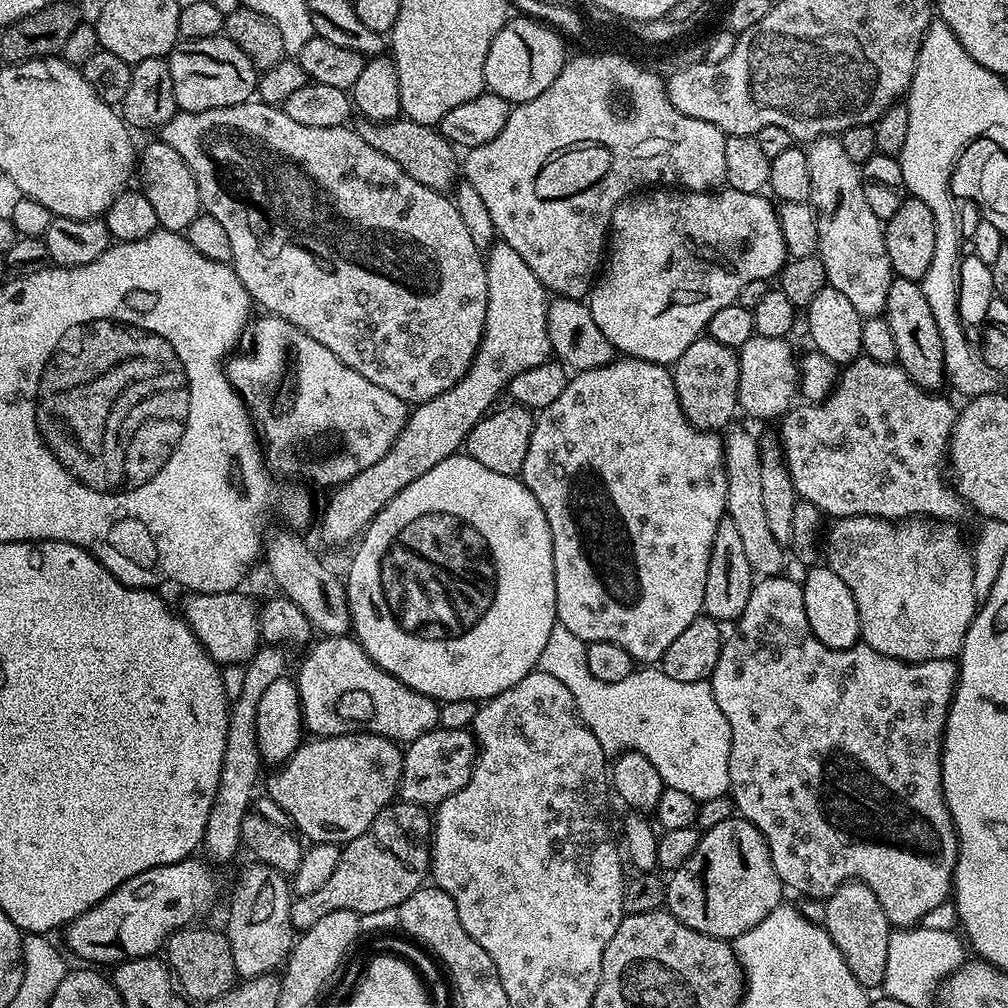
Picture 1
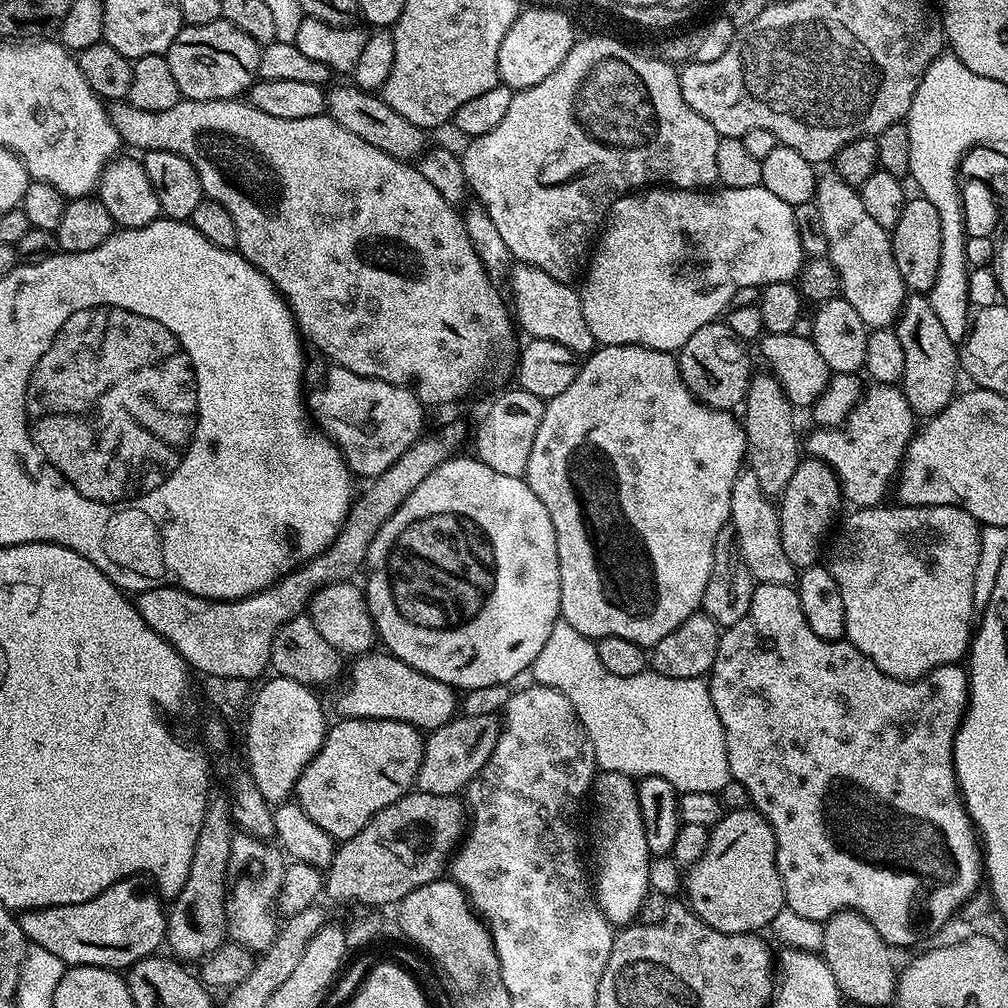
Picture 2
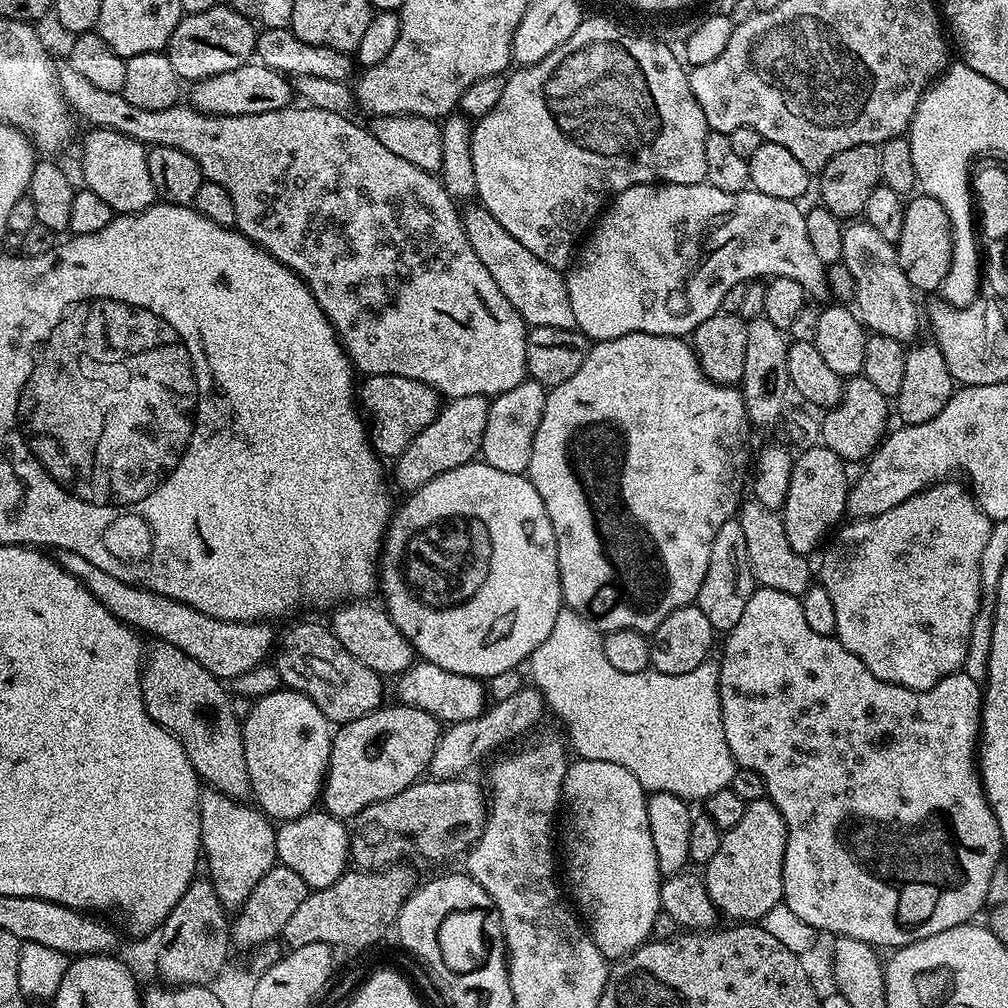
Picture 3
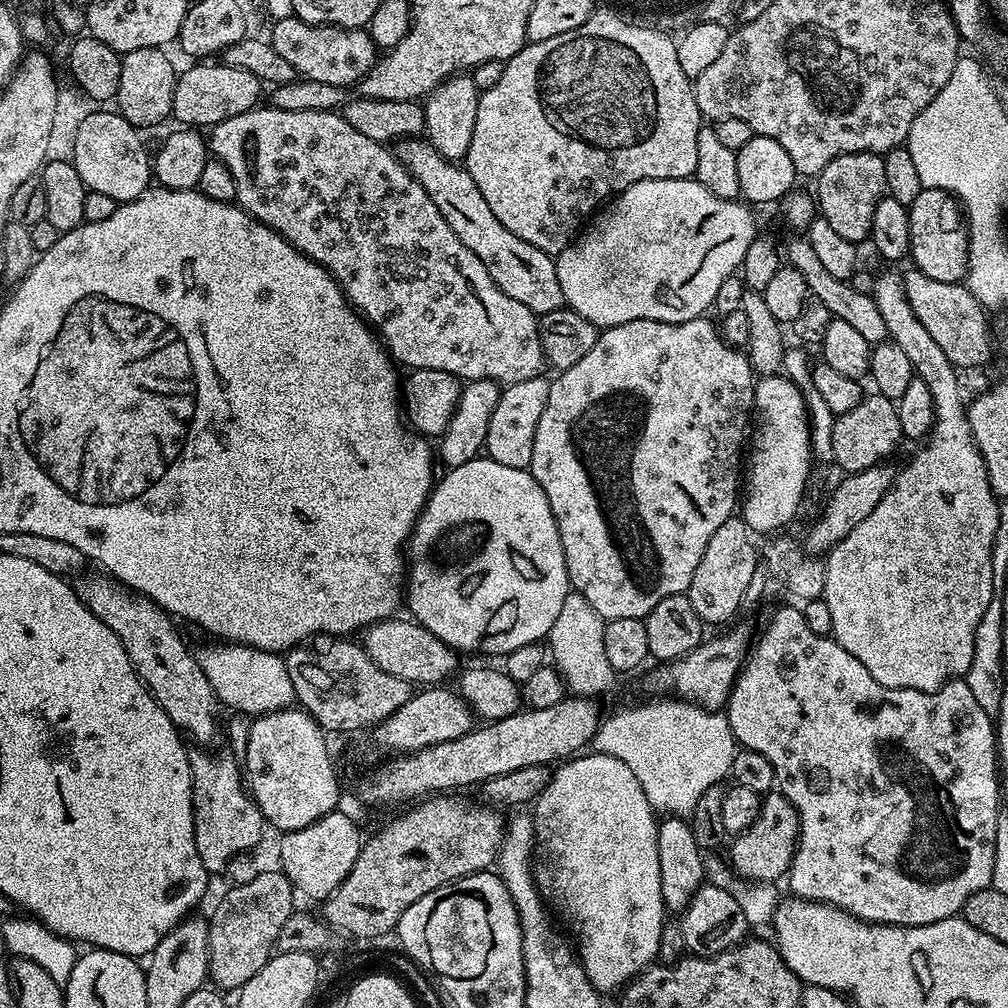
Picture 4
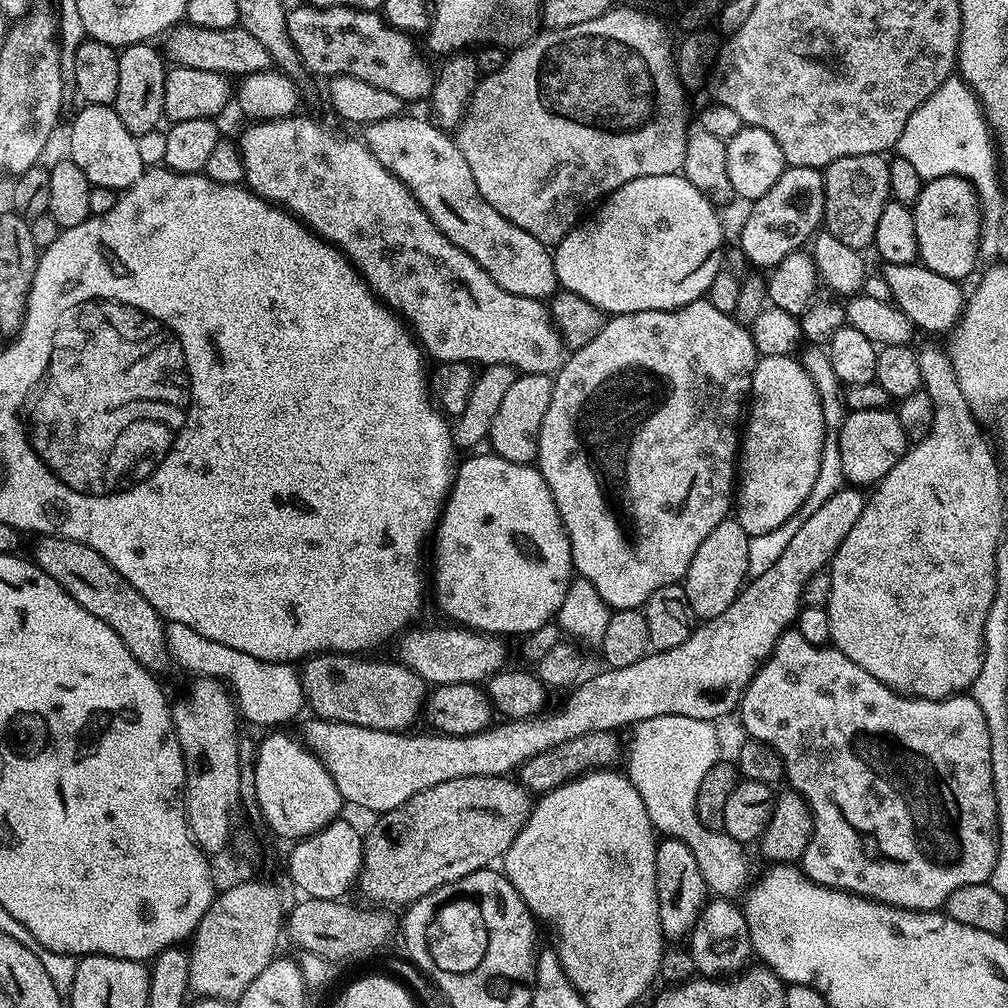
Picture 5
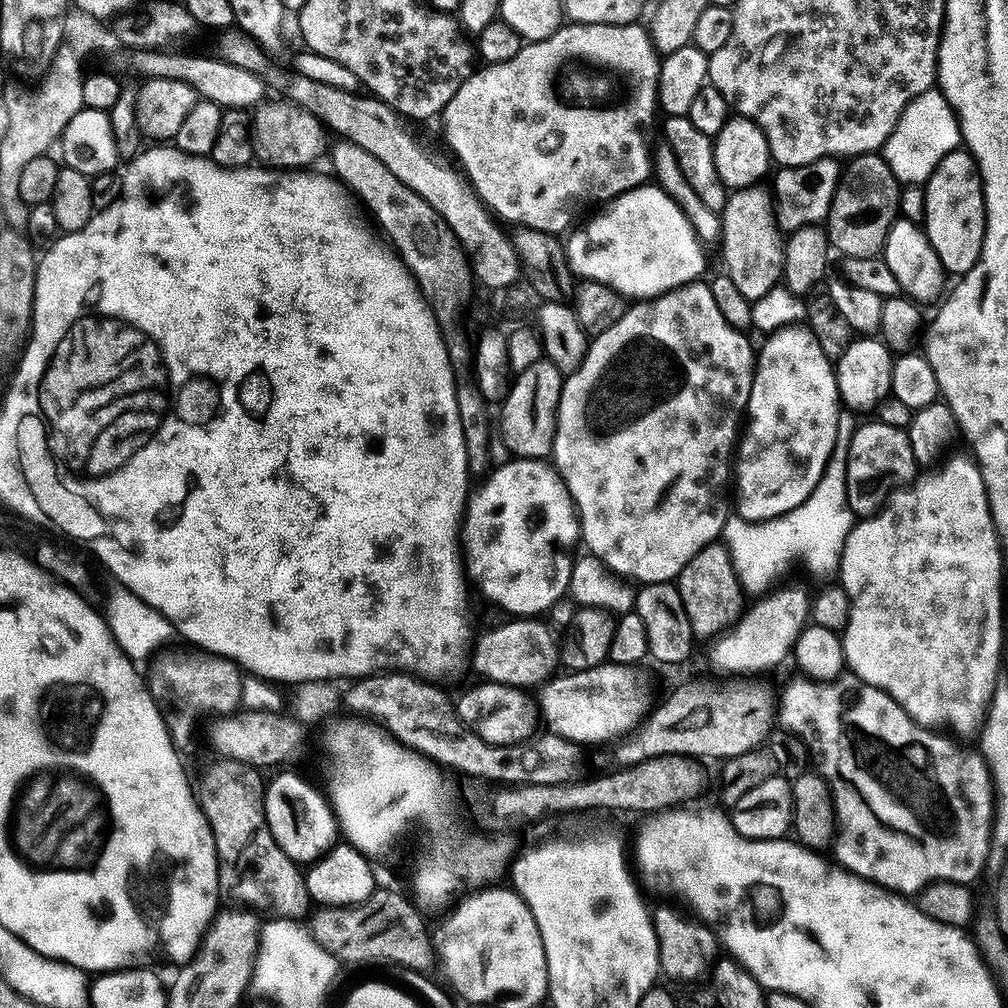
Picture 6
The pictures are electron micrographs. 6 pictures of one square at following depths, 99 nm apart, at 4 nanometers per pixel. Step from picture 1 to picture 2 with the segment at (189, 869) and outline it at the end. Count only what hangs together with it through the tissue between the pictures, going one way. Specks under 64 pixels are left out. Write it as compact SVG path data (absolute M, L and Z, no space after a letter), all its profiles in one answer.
M125 878L114 882L102 894L86 902L70 906L50 906L49 908L29 908L19 913L20 929L29 944L37 944L62 958L66 966L98 966L113 970L127 970L147 956L159 953L168 934L168 917L161 897L151 887L147 888L136 878Z

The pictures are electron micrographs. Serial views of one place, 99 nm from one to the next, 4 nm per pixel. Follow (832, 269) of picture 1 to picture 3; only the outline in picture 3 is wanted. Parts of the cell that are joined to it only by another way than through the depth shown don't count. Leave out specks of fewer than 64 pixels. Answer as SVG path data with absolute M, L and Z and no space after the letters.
M867 222L849 224L852 225L847 225L842 234L842 262L854 278L854 308L861 324L869 333L878 336L901 342L915 341L920 332L920 320L922 324L922 308L916 305L917 293L910 286L906 274L902 274L895 243L882 238L882 234Z

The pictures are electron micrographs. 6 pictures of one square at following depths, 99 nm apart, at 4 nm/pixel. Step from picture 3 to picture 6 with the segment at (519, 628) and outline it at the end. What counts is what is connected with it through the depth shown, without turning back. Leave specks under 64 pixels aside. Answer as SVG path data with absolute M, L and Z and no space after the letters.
M519 458L509 459L509 464L504 464L501 468L493 467L487 473L488 481L471 489L468 503L464 509L464 519L462 521L462 559L466 569L466 576L469 581L489 600L492 604L497 604L504 612L512 612L516 618L536 618L541 614L547 613L548 609L553 608L559 600L565 599L570 574L572 573L572 561L574 551L572 547L578 544L580 535L580 517L576 511L575 504L572 503L572 496L568 493L568 488L564 484L559 472L551 463L544 460L521 460Z

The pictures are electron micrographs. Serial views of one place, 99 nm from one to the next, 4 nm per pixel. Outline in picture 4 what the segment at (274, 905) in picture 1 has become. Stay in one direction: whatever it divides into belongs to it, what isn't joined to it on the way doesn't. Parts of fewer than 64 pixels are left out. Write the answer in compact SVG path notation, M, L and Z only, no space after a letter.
M208 750L189 751L188 761L192 771L192 813L194 814L194 842L198 846L198 858L210 873L220 872L239 852L248 852L264 836L266 821L255 800L242 787L242 768L228 756L211 756Z

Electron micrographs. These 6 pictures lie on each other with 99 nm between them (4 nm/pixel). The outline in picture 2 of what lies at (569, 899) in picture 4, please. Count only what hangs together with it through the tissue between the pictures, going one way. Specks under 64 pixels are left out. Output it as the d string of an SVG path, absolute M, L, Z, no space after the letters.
M600 772L594 781L594 797L600 809L596 812L596 901L606 919L614 926L627 926L637 919L644 899L650 896L646 830L638 810L637 781L617 772Z

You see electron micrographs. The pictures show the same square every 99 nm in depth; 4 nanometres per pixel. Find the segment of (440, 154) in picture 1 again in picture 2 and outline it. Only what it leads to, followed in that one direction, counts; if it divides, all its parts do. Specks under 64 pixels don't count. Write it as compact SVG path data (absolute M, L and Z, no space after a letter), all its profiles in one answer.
M348 84L342 85L341 88L327 89L327 115L331 116L334 122L338 122L342 130L350 130L350 134L358 134L362 142L370 142L370 146L378 146L378 150L390 154L394 159L405 162L415 161L426 148L425 129L414 126L414 122L406 122L406 118L402 118L398 110L390 110L388 103L379 95L364 92L361 88Z

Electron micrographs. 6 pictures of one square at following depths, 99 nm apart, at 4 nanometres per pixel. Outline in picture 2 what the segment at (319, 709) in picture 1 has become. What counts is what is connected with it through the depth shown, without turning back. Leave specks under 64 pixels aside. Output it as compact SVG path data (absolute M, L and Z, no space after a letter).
M387 651L366 652L351 663L348 681L336 692L337 717L345 720L397 720L421 730L431 730L449 724L457 715L457 689L406 666L406 662Z

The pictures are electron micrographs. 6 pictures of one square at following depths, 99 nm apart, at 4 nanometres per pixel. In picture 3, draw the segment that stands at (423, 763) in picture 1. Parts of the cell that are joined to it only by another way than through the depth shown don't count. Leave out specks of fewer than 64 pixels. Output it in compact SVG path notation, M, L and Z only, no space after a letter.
M525 686L511 698L502 698L485 709L476 720L449 724L440 733L440 741L428 763L428 772L433 780L455 780L463 777L467 768L472 768L487 752L500 747L507 740L528 732L546 713L544 695L538 689Z

